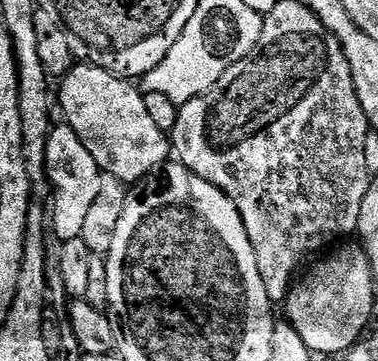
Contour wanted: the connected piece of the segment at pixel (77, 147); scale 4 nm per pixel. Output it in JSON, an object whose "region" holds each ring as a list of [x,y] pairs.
{"region":[[[69,124],[51,127],[48,138],[48,154],[46,155],[46,175],[50,177],[52,189],[52,201],[54,200],[54,212],[52,208],[52,232],[59,236],[59,241],[76,240],[81,237],[84,230],[84,222],[88,219],[88,213],[96,202],[96,194],[100,194],[100,178],[103,176],[102,167],[92,158],[88,146],[80,142],[76,130],[72,130]]]}

